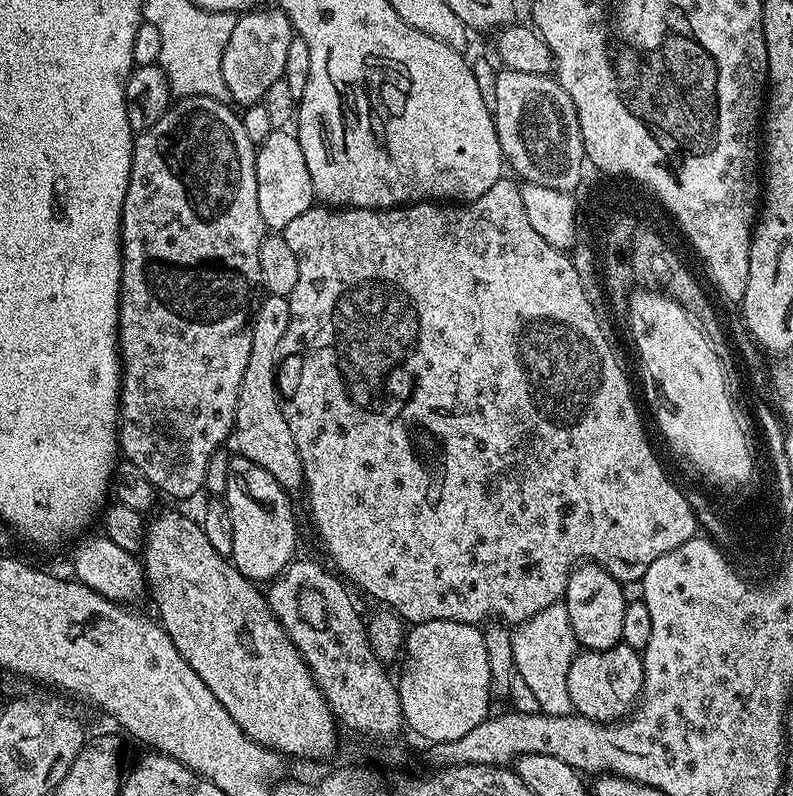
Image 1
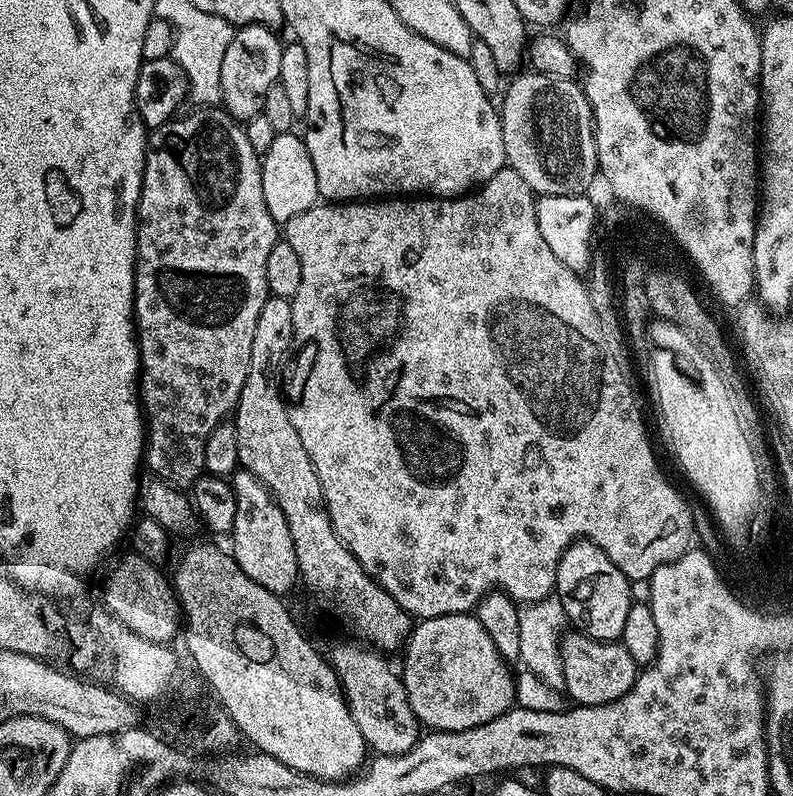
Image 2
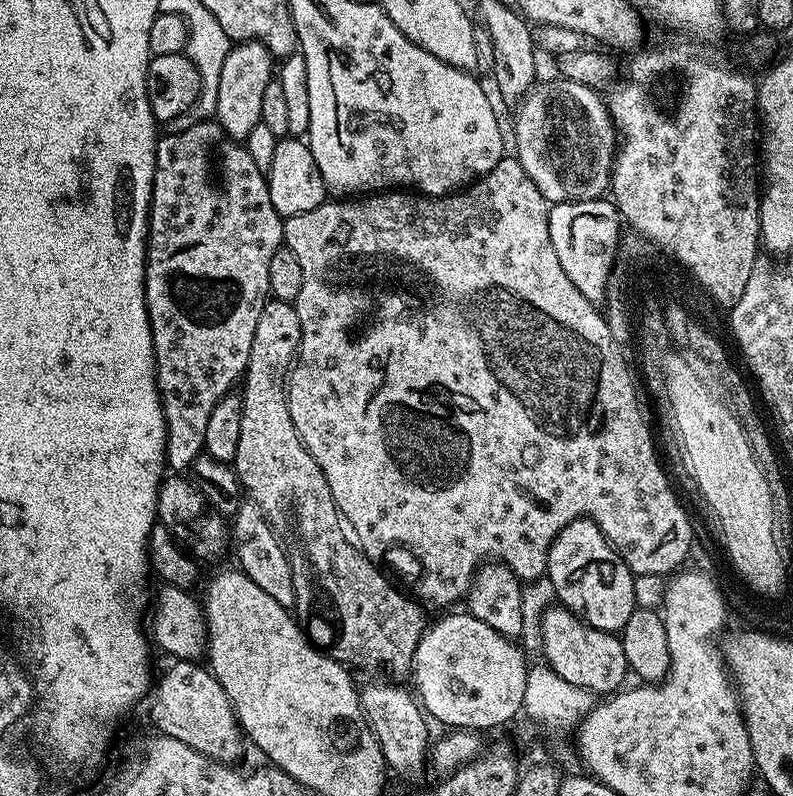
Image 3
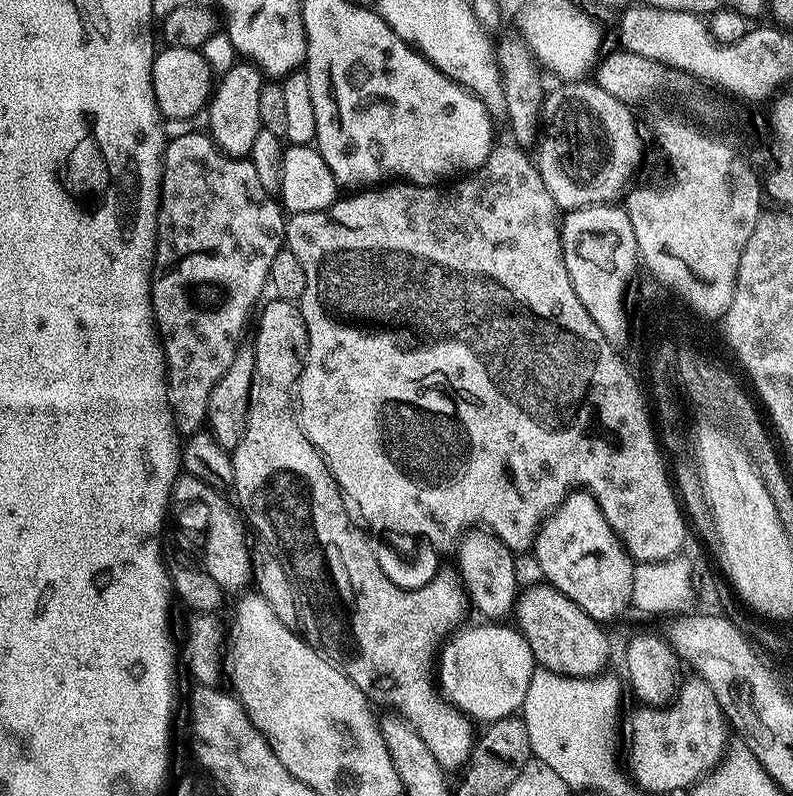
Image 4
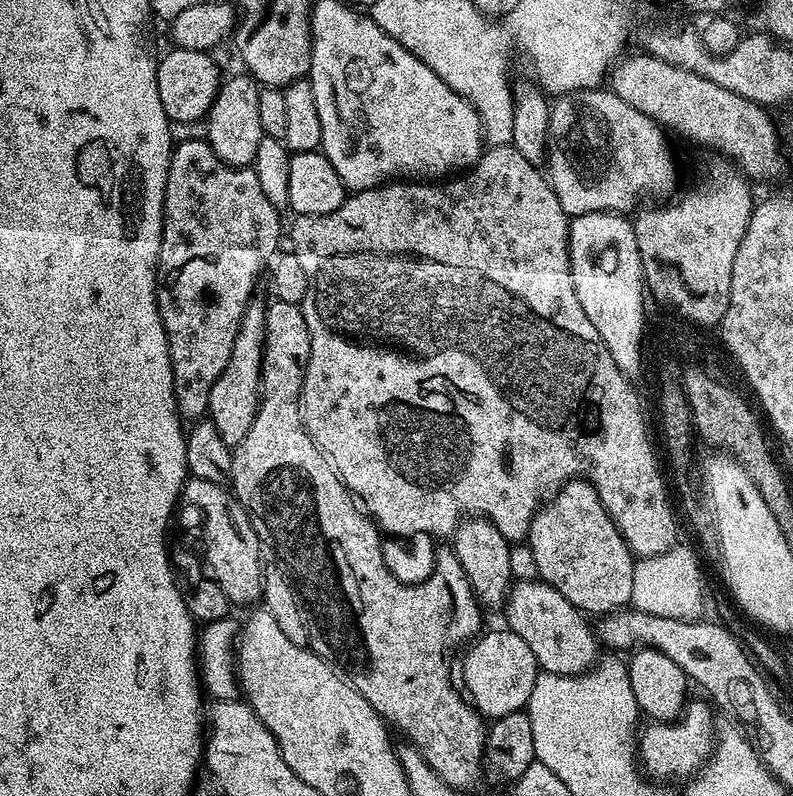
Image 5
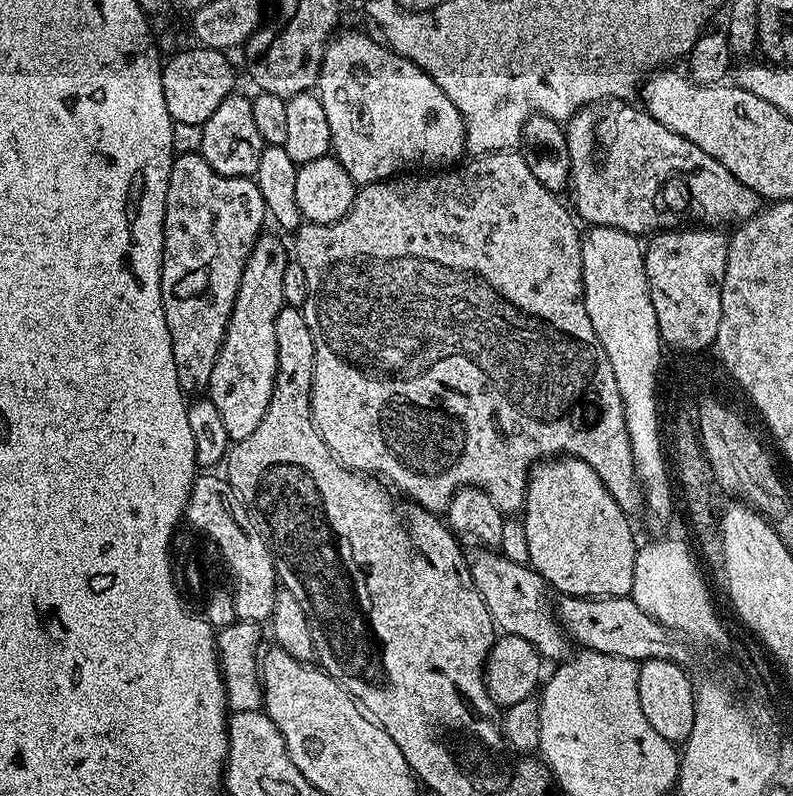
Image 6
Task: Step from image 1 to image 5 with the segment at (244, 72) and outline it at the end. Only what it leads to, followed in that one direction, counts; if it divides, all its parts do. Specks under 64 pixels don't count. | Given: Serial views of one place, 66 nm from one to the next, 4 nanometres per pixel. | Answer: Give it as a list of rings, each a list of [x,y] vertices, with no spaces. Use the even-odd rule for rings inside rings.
[[[251,75],[232,76],[223,81],[210,106],[206,117],[208,126],[208,144],[226,162],[235,168],[247,168],[254,154],[258,154],[258,142],[263,138],[262,121],[258,118],[258,94],[261,85]]]

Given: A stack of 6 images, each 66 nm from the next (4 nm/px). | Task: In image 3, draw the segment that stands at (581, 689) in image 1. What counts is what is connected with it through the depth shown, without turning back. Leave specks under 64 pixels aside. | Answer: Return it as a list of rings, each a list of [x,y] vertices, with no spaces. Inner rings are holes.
[[[547,608],[540,620],[540,633],[543,659],[554,670],[554,674],[558,674],[558,678],[566,678],[570,686],[578,686],[593,694],[612,694],[625,683],[624,679],[629,679],[626,650],[620,636],[588,627],[569,608]]]

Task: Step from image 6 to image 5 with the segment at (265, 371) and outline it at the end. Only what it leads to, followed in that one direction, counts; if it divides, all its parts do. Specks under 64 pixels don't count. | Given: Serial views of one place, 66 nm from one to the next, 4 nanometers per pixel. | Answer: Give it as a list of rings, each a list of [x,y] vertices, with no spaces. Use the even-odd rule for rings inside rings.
[[[257,302],[249,303],[238,330],[238,338],[234,338],[234,350],[230,350],[230,362],[226,362],[226,370],[218,374],[218,382],[214,382],[214,390],[210,390],[210,402],[207,415],[218,426],[218,434],[222,434],[222,442],[234,449],[240,445],[242,438],[254,426],[256,408],[260,404],[260,367],[264,353],[264,317],[265,305]]]

